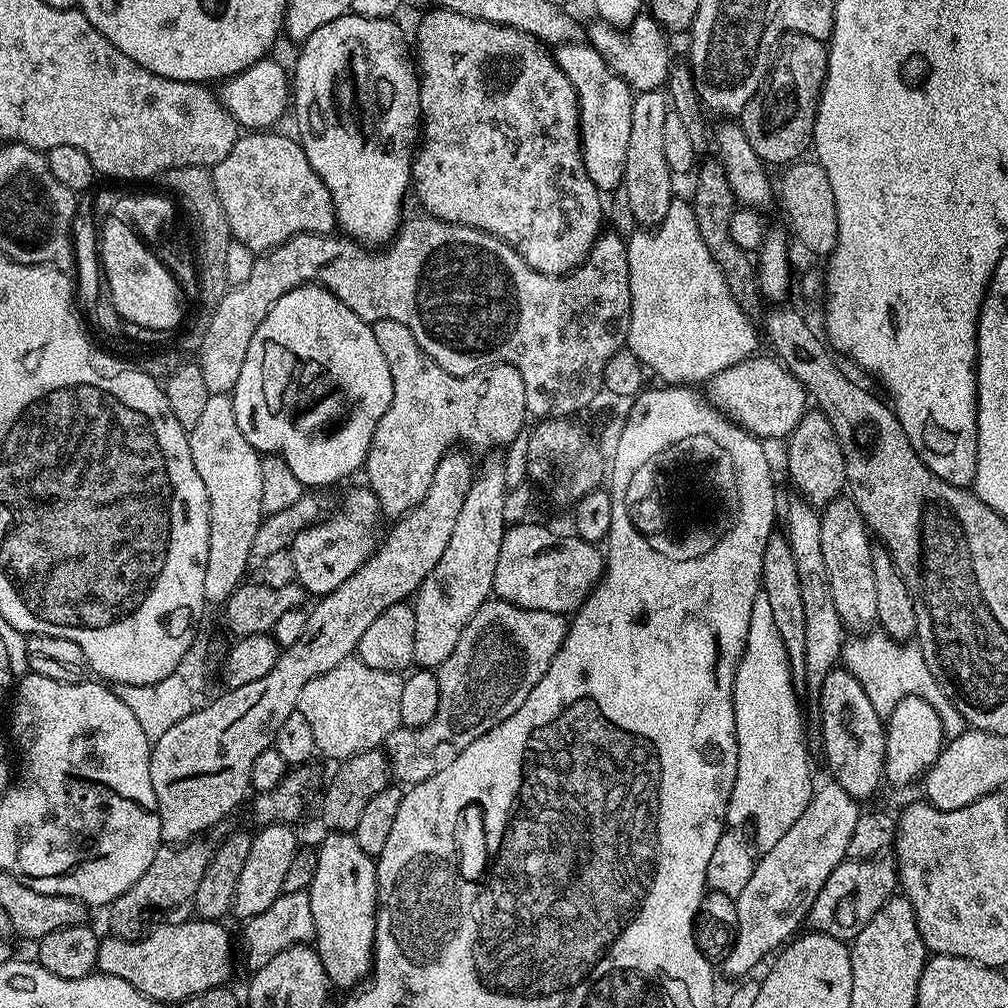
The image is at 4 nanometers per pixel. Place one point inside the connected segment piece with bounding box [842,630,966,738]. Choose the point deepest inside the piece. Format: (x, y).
(890, 670)

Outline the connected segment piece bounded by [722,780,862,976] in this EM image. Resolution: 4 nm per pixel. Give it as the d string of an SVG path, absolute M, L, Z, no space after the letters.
M835 781L827 783L813 793L806 810L782 834L781 841L757 859L745 889L734 898L738 910L735 942L722 960L732 976L748 973L764 956L777 951L799 931L797 928L807 919L819 890L834 869L847 859L851 835L862 810L859 801L846 794Z

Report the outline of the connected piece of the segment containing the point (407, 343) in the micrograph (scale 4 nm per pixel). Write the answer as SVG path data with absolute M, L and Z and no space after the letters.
M378 320L372 324L372 329L374 330L374 339L378 341L382 354L386 354L386 366L390 366L390 378L394 382L394 394L390 402L390 410L386 410L386 414L382 414L382 422L378 422L378 426L374 430L374 438L370 442L370 450L368 457L364 459L362 472L363 475L368 475L367 487L371 488L372 493L376 495L381 513L385 517L399 518L405 516L414 506L418 506L418 502L422 502L422 498L426 498L426 490L430 490L430 481L434 478L434 470L438 470L438 462L442 462L442 458L448 452L453 451L457 446L463 446L468 450L477 448L480 452L488 452L491 448L504 448L507 444L514 443L519 438L520 431L522 431L522 436L525 431L524 420L529 419L528 407L526 406L526 386L522 386L522 374L518 374L518 370L509 364L489 364L486 370L475 372L469 376L455 376L446 370L442 370L442 366L438 366L438 362L431 360L422 350L422 346L418 346L414 334L410 334L410 330L406 330L406 326L402 326L402 322Z

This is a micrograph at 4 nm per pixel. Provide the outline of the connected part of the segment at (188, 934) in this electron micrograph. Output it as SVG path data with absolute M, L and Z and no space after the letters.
M193 918L156 928L141 940L124 940L120 936L109 935L101 939L98 946L96 966L105 976L130 982L134 990L151 1000L166 1006L179 1005L194 994L202 994L202 990L229 983L232 976L232 940L224 926L215 920Z

